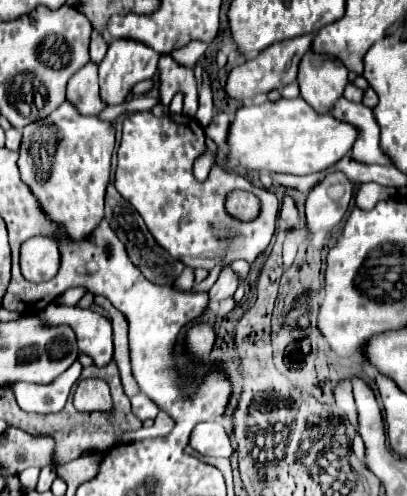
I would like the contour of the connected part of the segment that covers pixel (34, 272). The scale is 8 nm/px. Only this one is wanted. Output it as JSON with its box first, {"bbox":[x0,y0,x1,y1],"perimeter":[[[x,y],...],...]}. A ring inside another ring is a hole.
{"bbox":[20,236,60,282],"perimeter":[[[36,236],[22,244],[20,266],[22,274],[30,282],[46,282],[56,276],[56,268],[60,264],[60,252],[56,242],[50,236]]]}

